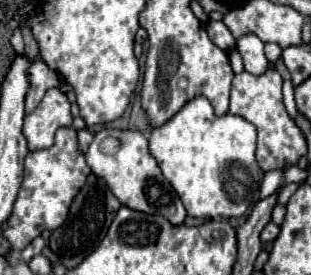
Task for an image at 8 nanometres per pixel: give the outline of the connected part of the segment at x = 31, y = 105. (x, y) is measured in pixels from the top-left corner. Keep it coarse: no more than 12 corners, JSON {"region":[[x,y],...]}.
{"region":[[31,60],[31,88],[25,112],[31,114],[45,92],[59,84],[57,72],[45,62]]}

